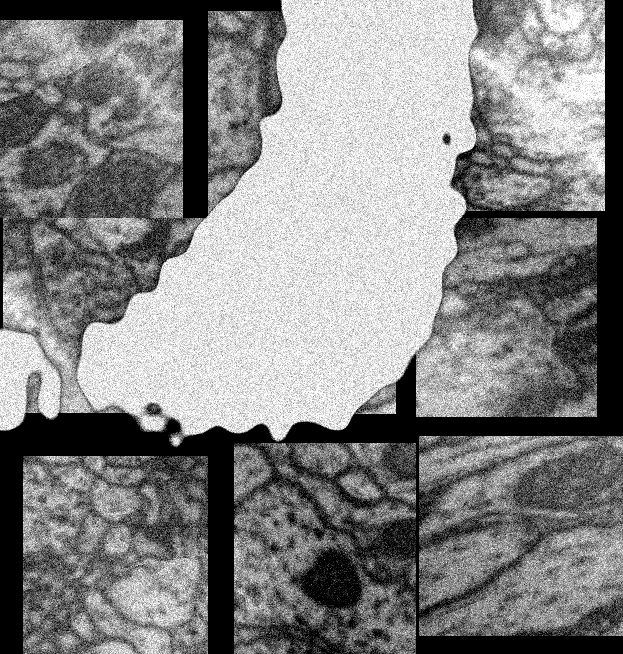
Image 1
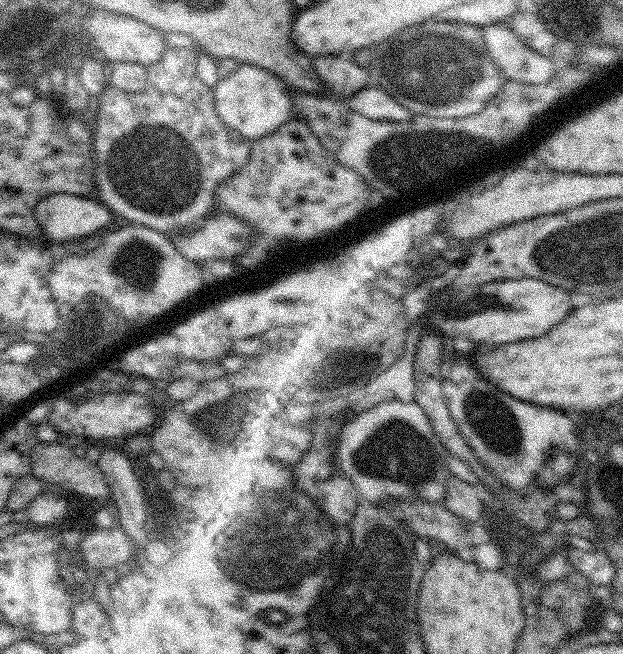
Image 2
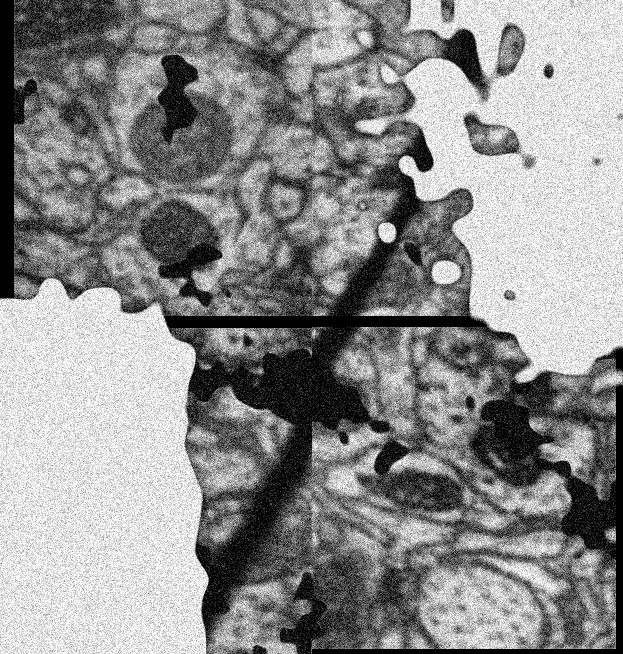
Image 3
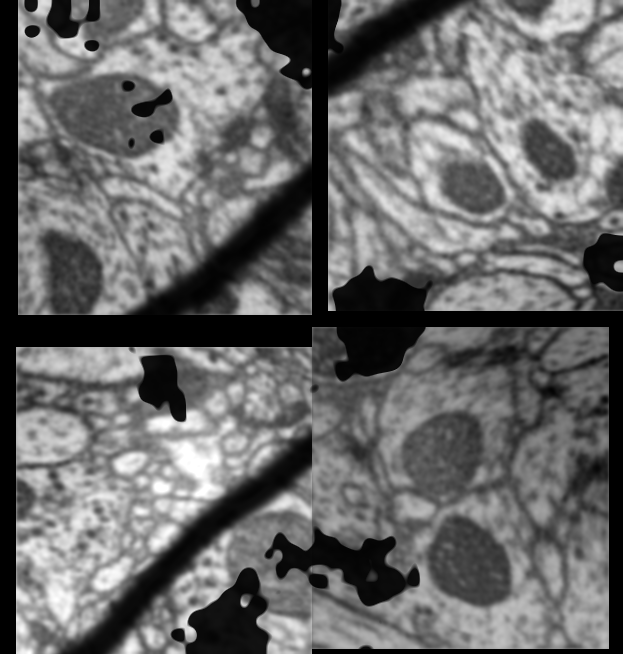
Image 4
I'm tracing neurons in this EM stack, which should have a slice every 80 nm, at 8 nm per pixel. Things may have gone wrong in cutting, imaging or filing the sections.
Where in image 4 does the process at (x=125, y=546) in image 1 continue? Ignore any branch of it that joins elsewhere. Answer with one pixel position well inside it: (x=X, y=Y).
(x=167, y=537)

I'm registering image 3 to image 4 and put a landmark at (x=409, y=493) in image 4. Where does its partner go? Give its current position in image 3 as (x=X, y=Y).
(x=138, y=175)

